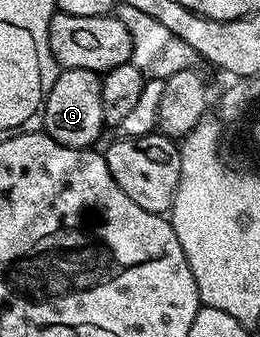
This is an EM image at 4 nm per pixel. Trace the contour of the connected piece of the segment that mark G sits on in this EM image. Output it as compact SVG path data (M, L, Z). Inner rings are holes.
M65 69L58 74L55 85L47 89L43 130L57 143L68 147L92 148L105 127L101 75L87 69Z

